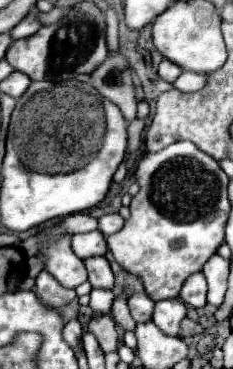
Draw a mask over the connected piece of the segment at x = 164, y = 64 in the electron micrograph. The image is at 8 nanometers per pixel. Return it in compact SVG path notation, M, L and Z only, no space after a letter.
M162 60L158 74L160 74L162 80L166 80L166 82L172 84L172 82L182 74L182 68L180 68L180 66L174 66L170 60Z

